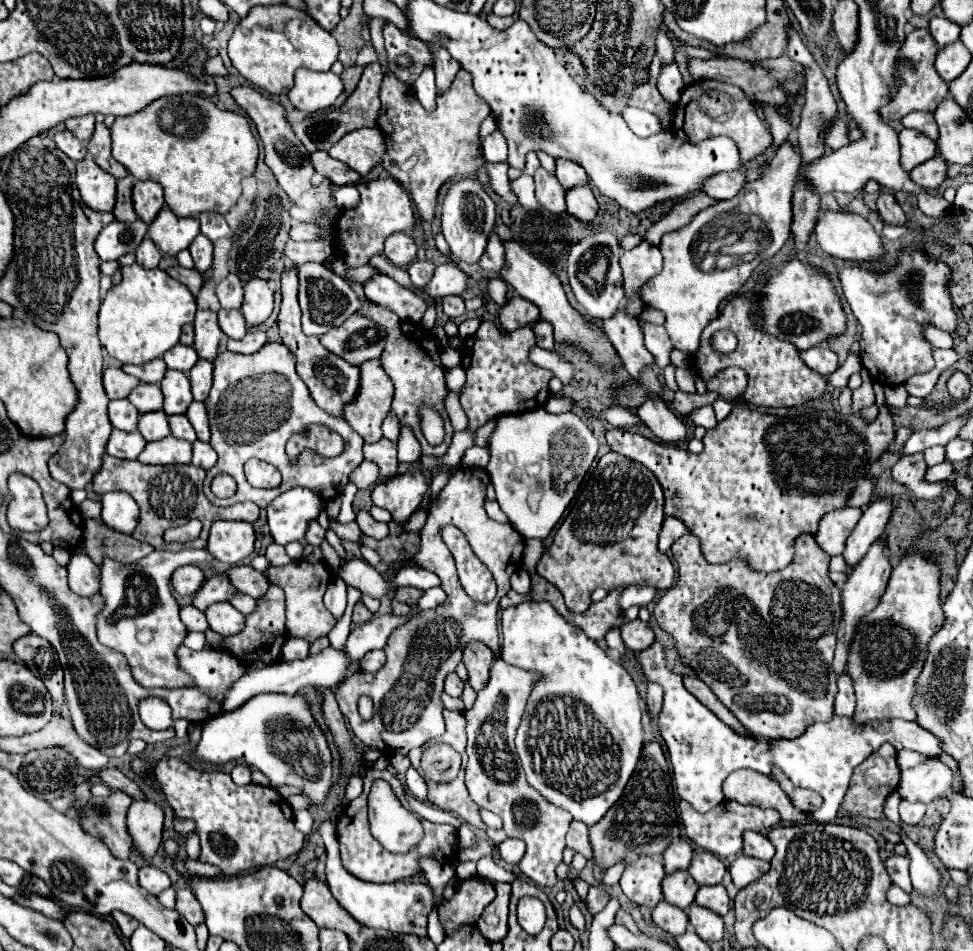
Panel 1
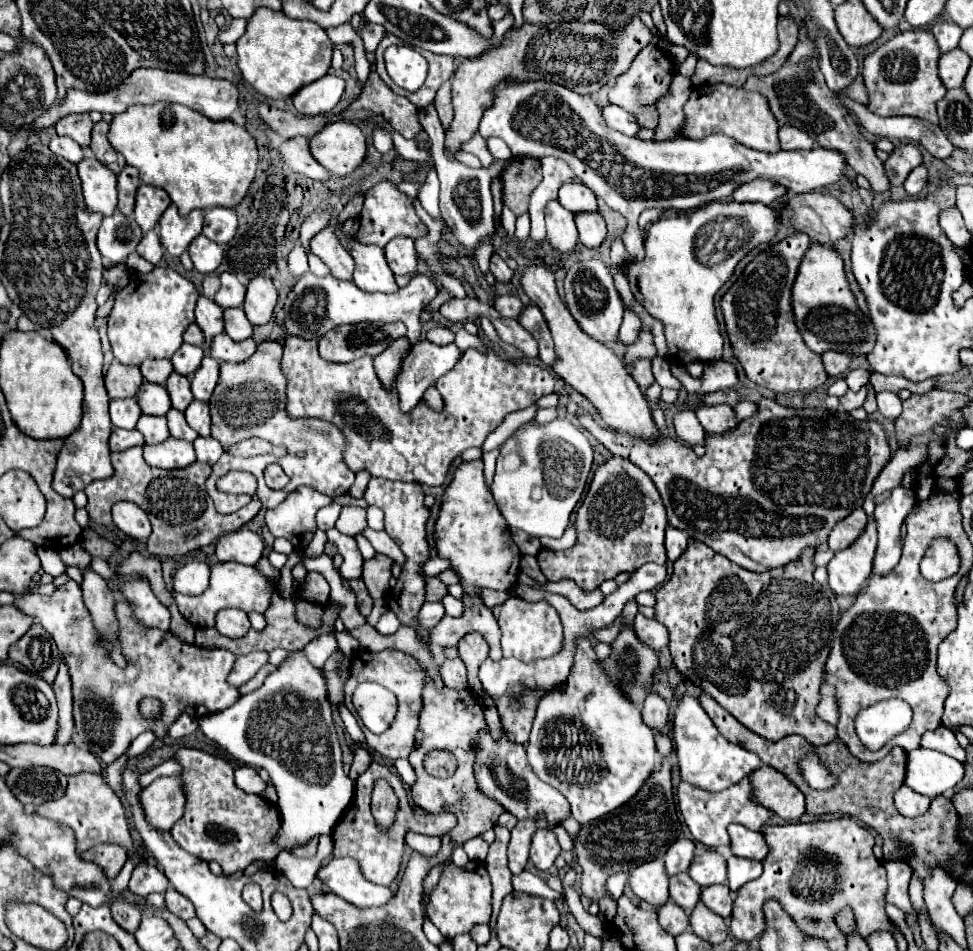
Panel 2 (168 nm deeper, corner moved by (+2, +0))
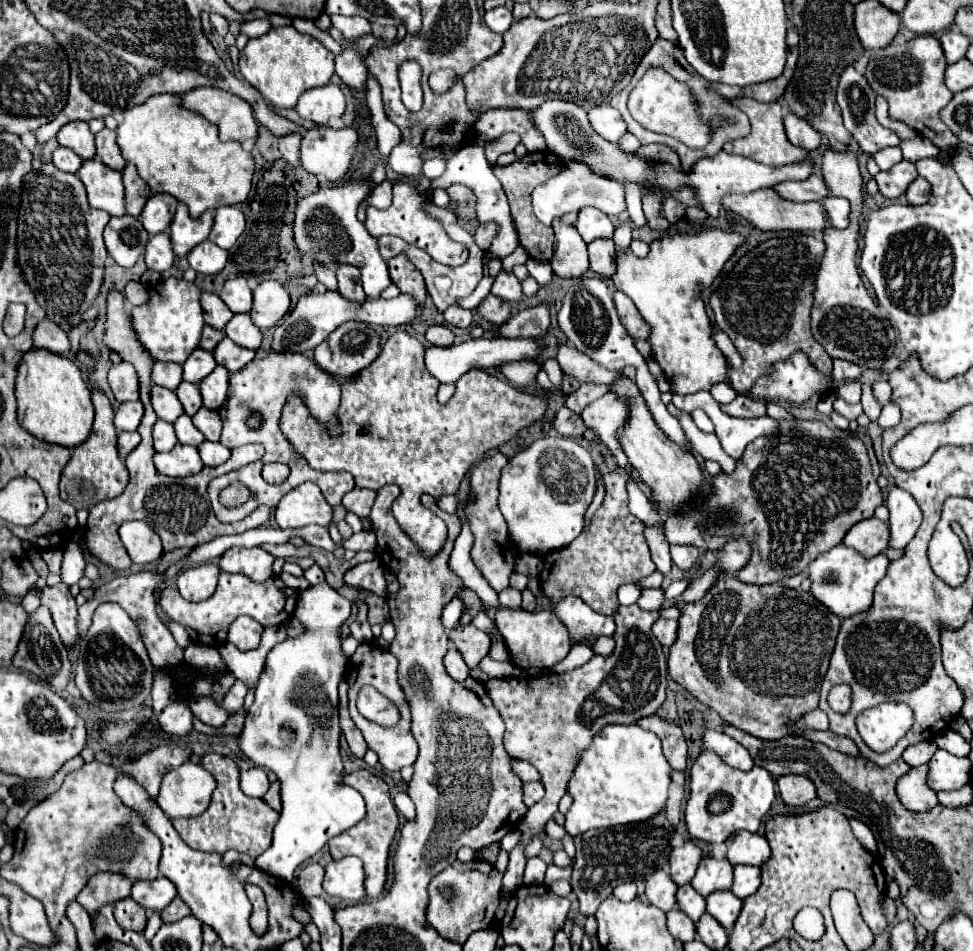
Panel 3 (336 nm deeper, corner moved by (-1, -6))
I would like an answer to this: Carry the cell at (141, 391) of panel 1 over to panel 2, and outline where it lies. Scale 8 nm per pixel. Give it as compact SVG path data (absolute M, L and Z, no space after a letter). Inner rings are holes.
M144 382L140 390L136 392L136 402L142 408L142 414L152 414L152 416L166 416L166 412L172 408L170 406L170 396L162 384L152 384Z

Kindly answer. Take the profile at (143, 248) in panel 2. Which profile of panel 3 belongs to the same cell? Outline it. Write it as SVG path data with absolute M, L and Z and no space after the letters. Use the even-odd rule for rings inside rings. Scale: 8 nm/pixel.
M155 234L151 236L151 242L147 242L147 250L145 250L145 264L149 270L169 270L173 264L175 256L171 250L171 240L169 236L163 234Z

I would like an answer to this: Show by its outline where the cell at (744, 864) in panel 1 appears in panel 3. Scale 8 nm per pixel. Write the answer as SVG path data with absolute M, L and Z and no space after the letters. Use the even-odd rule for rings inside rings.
M735 866L735 882L731 892L737 898L747 898L761 886L761 868L757 866Z

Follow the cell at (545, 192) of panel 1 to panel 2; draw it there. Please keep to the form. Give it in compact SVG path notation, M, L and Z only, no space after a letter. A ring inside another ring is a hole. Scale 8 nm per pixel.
M558 200L548 202L546 206L546 228L548 228L548 244L560 254L574 252L578 244L578 230L574 224L572 212L564 210Z

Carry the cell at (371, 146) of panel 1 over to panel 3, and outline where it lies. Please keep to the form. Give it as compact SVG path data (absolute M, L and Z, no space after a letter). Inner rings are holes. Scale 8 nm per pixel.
M319 126L307 130L301 142L301 164L311 174L323 174L329 182L343 180L351 168L359 134L355 128L333 130Z

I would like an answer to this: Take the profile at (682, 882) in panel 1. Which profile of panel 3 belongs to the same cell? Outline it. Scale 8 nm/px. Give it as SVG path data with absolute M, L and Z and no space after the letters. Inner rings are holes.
M681 886L677 890L677 906L679 910L683 910L693 922L697 922L701 918L701 914L705 912L705 898L691 886Z

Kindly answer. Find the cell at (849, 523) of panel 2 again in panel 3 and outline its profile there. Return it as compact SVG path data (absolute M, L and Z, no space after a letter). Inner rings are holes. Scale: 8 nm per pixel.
M867 518L859 524L855 524L843 538L843 544L849 548L855 548L859 554L871 558L873 554L879 554L887 548L889 540L889 526L887 522L881 522L877 518Z

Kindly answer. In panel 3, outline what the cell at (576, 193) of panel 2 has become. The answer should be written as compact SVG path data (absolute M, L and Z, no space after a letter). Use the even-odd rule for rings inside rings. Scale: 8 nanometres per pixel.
M585 206L585 210L579 210L575 228L585 242L593 242L595 238L613 238L615 230L607 214L589 206Z

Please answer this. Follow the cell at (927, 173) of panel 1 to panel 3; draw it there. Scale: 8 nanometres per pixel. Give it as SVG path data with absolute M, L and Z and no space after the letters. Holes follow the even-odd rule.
M915 178L911 182L911 186L907 188L905 192L905 198L909 204L913 206L919 206L919 204L925 204L929 200L929 194L931 194L931 184L925 180L925 178Z

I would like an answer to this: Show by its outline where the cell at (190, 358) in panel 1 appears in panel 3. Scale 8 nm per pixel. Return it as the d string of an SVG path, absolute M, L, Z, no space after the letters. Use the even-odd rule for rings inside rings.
M193 350L187 358L187 362L183 364L183 380L191 382L191 384L199 384L205 376L209 376L215 370L217 362L213 358L211 352L207 350Z

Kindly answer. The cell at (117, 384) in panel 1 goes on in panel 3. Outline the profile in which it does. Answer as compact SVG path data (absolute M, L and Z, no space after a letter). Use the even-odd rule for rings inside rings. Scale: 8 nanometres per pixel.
M127 362L115 364L109 370L109 386L111 386L113 396L119 402L139 400L139 378L135 374L135 368Z

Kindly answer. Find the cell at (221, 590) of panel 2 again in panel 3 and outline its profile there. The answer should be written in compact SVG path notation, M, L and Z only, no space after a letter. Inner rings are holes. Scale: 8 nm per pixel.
M221 572L217 590L215 590L215 594L211 598L207 598L203 602L187 602L185 598L181 598L181 594L179 594L179 590L175 586L167 586L161 592L159 604L161 604L163 612L169 618L177 620L179 624L183 624L187 628L187 632L191 636L191 642L219 648L227 640L227 628L237 616L241 616L241 614L251 616L263 626L281 624L291 616L291 606L295 604L295 596L289 598L287 586L277 576L273 576L267 582L255 584L255 582L251 582L251 578L245 578L243 574Z

